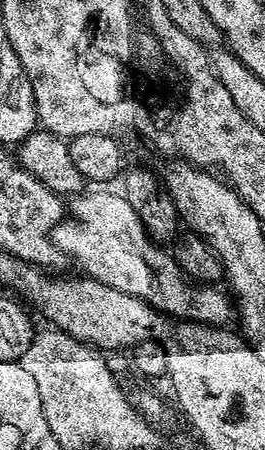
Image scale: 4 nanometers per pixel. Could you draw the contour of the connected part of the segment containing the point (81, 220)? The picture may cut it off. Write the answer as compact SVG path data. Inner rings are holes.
M90 190L84 191L82 194L76 195L74 199L70 201L69 204L69 215L63 219L59 225L53 229L51 232L51 241L55 243L56 248L59 249L60 253L64 257L72 256L73 259L76 260L77 263L80 264L82 271L86 273L86 275L93 277L97 282L105 282L105 286L113 286L117 290L125 290L125 294L133 294L137 298L141 298L142 300L147 301L148 304L154 304L158 307L159 311L167 313L168 316L172 318L190 318L192 321L201 323L201 324L210 324L212 326L223 326L228 322L227 319L232 319L233 316L233 300L230 295L222 287L219 289L219 286L203 286L198 290L199 292L199 300L195 300L195 296L191 293L192 285L188 283L185 279L183 272L179 268L179 264L174 258L174 255L170 251L162 252L160 245L152 241L151 236L148 235L145 230L145 226L141 222L141 218L137 214L137 210L133 210L133 206L129 206L129 202L127 201L127 197L120 194L118 191L115 192L107 192L111 190L91 190L95 192L90 192Z

